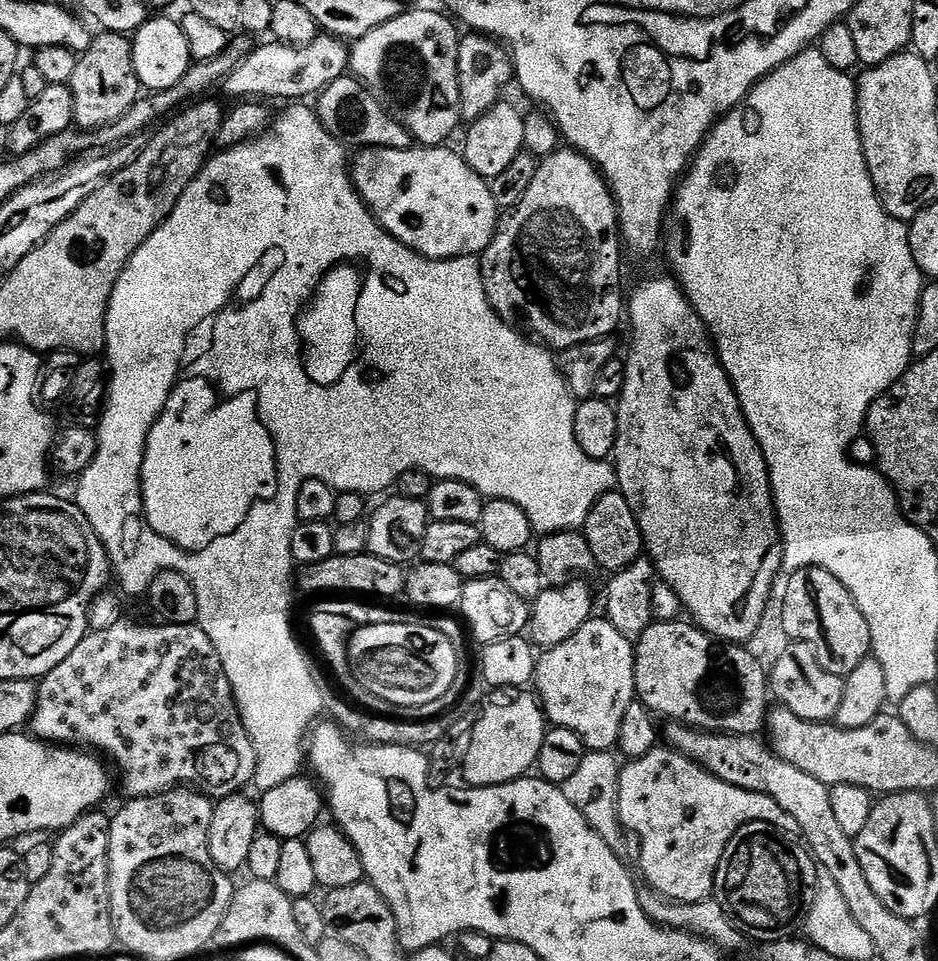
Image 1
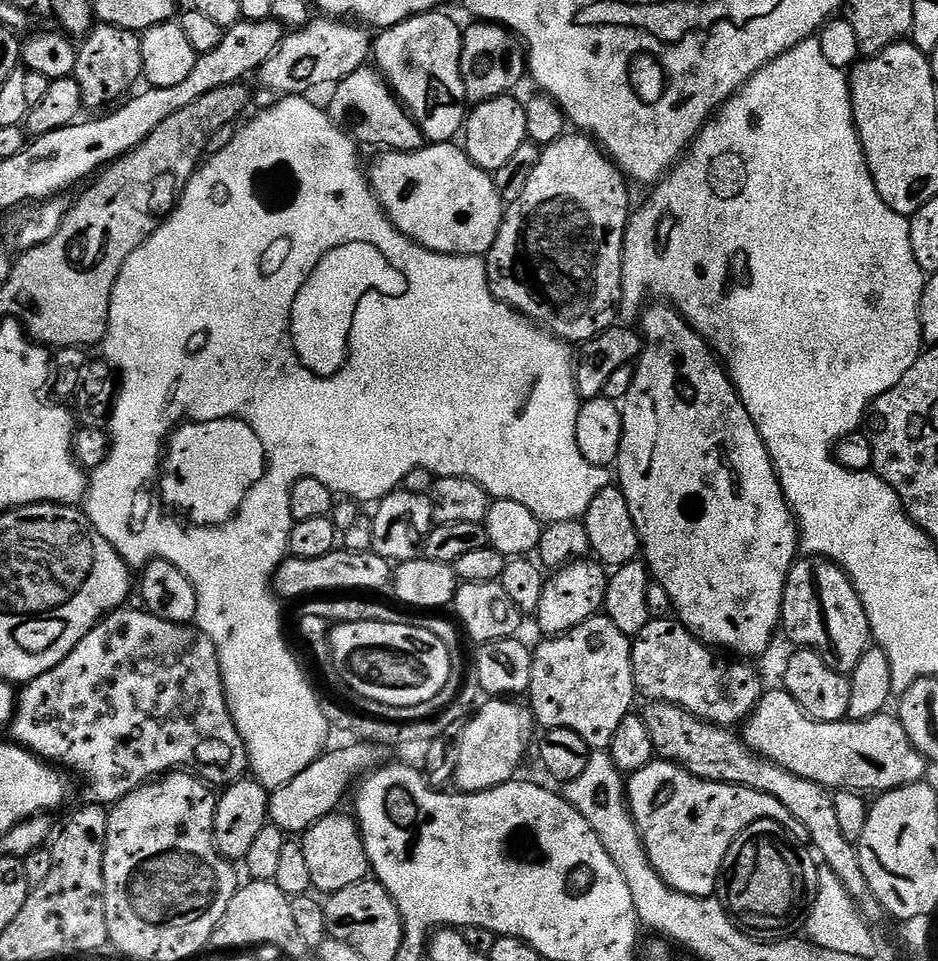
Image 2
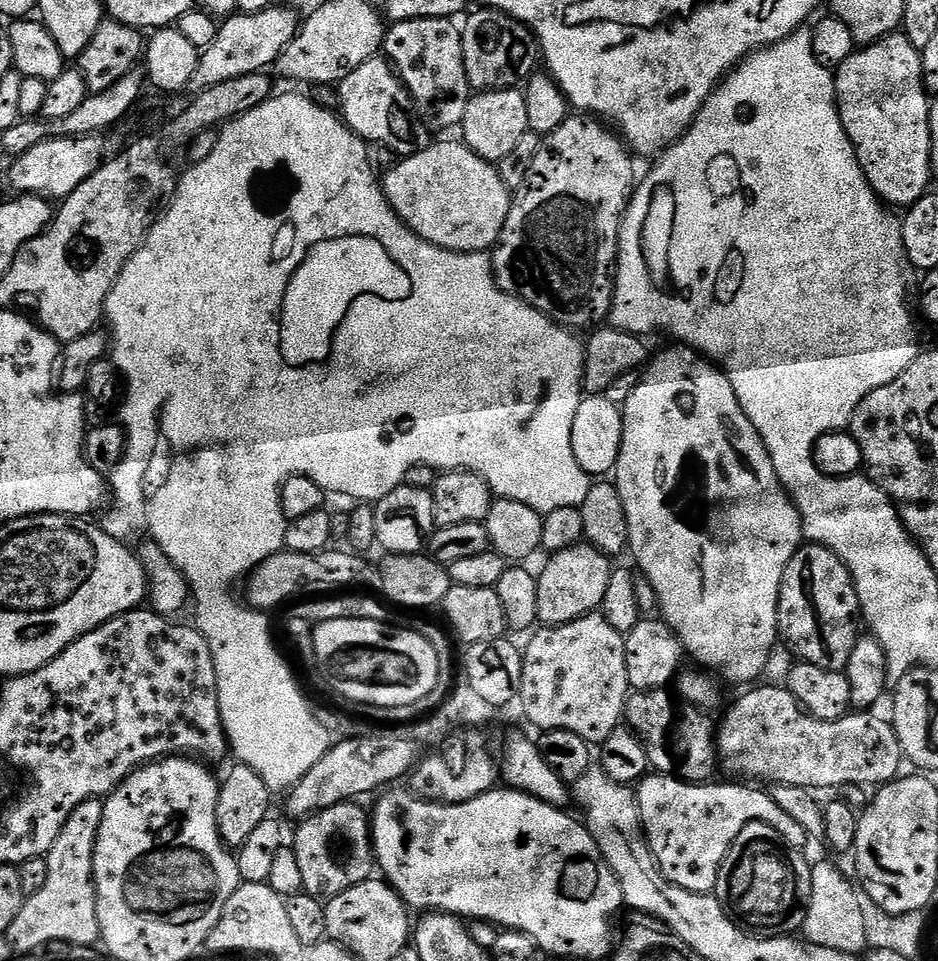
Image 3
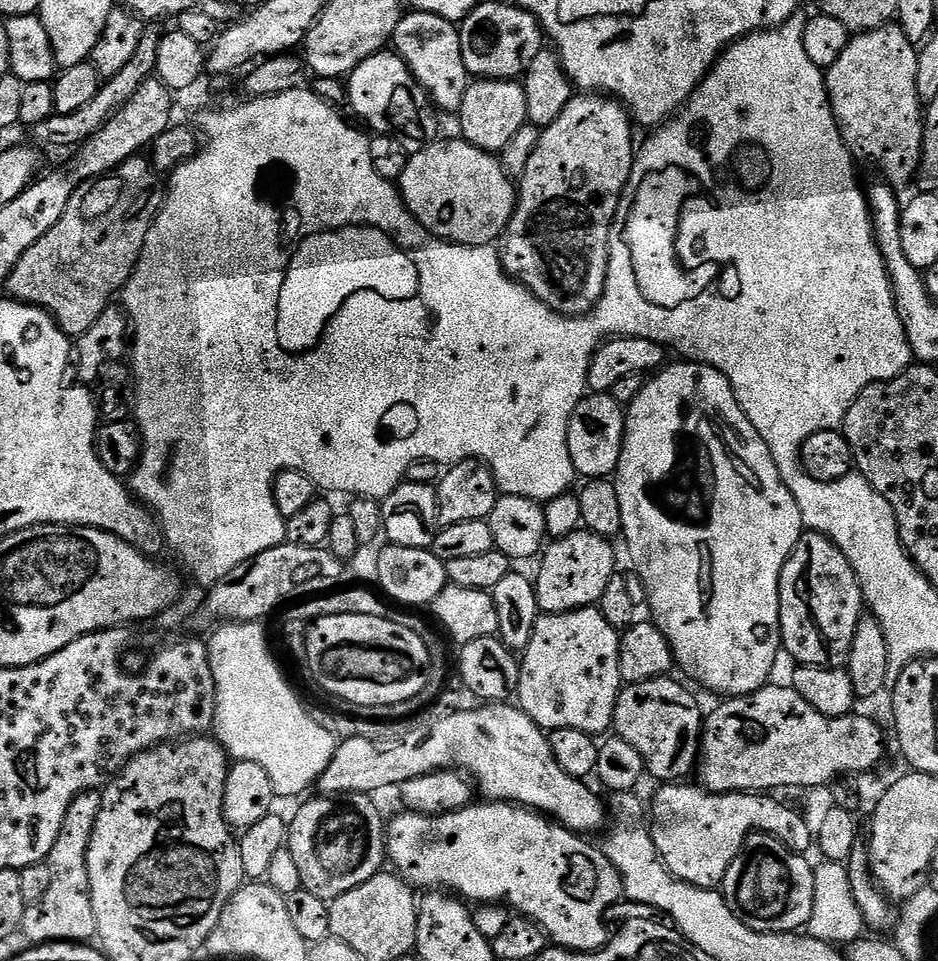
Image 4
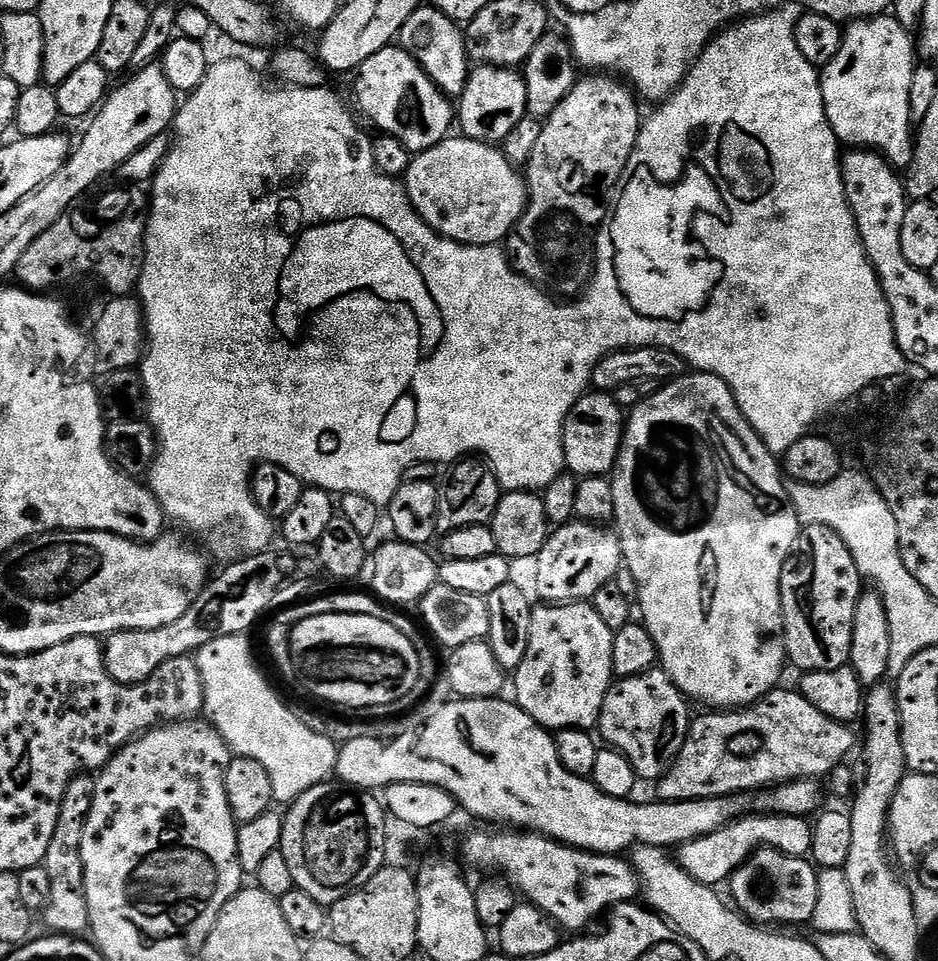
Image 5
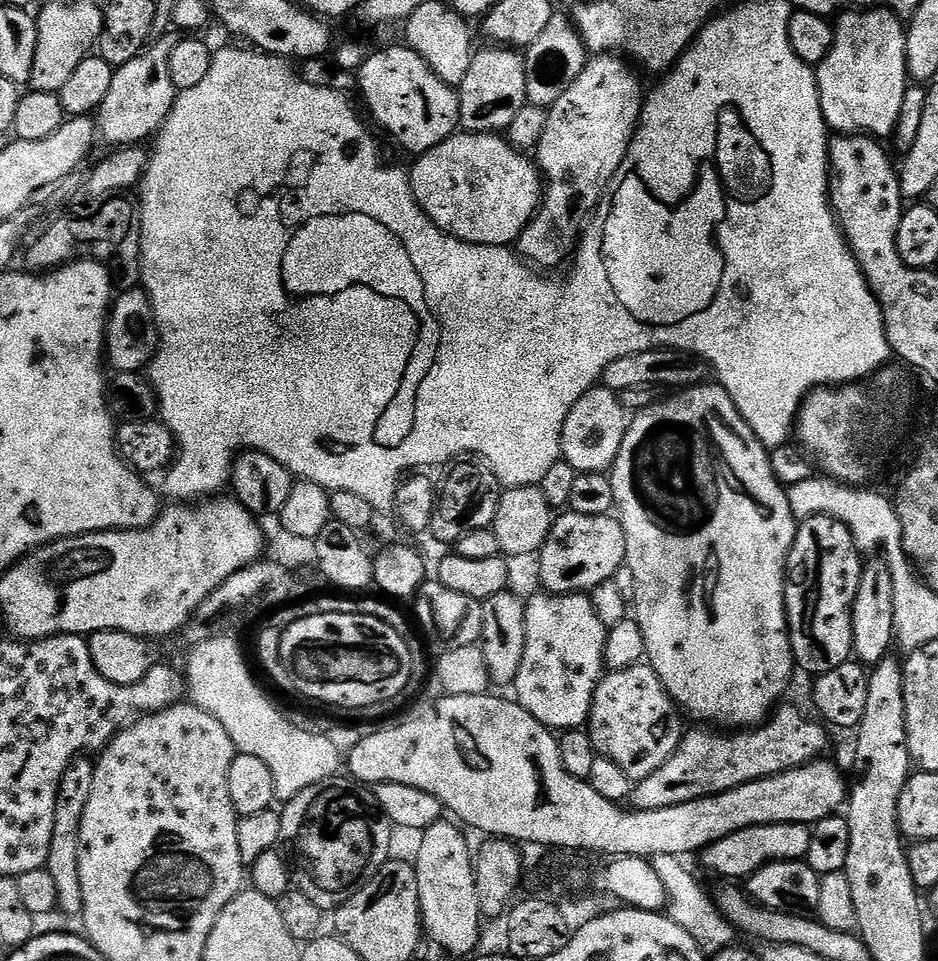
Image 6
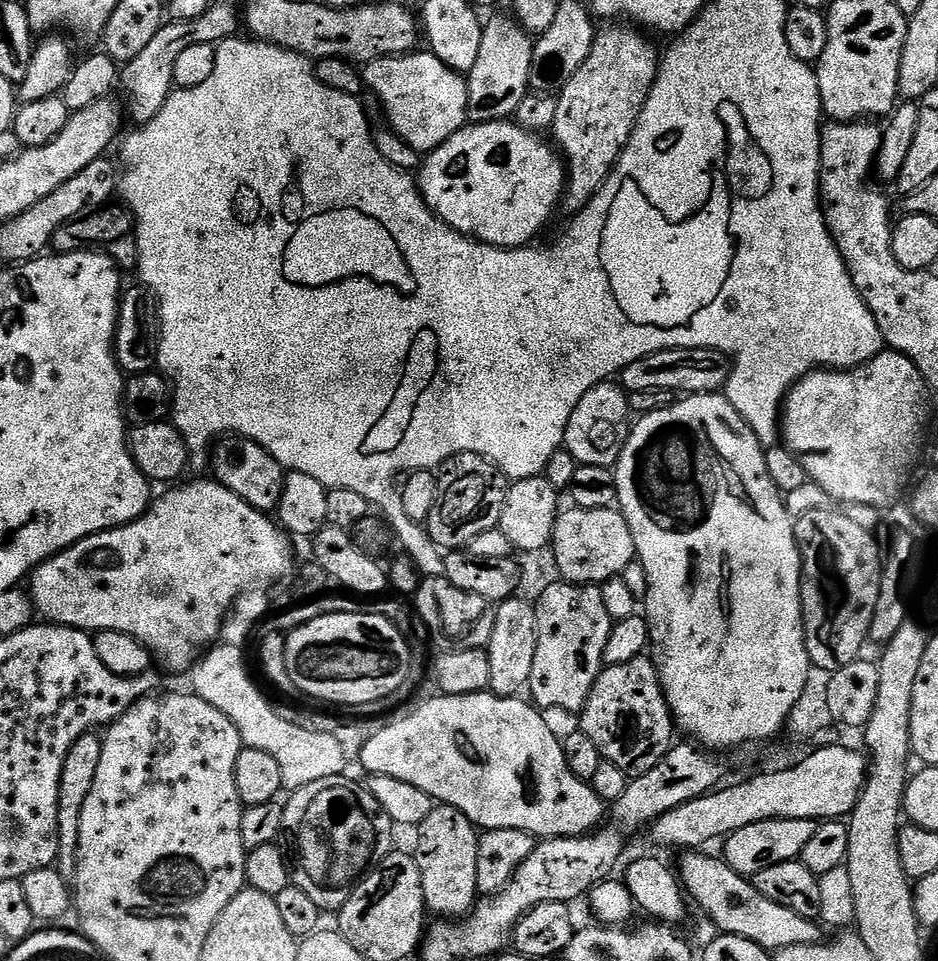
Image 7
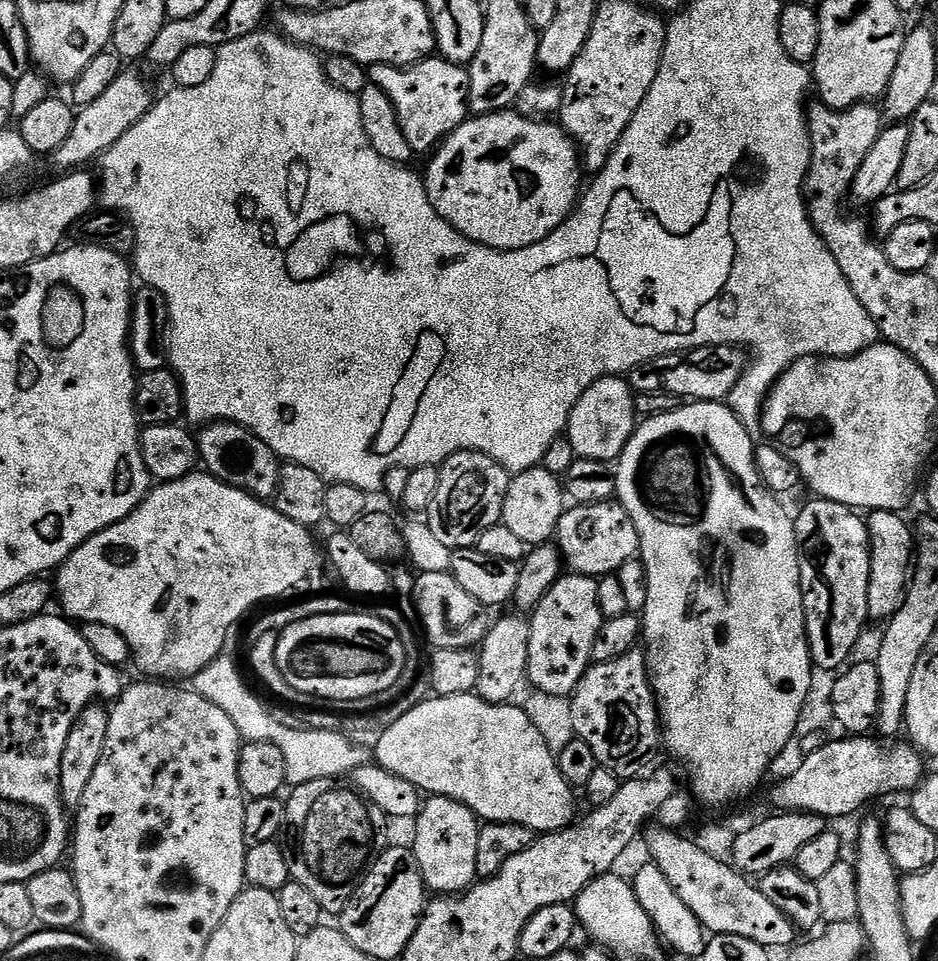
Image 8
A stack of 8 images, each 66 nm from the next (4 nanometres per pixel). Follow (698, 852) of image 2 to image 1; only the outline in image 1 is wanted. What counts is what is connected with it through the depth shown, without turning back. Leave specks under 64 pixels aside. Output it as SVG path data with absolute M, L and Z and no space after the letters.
M657 746L650 754L637 760L628 760L621 767L618 810L620 823L631 835L633 832L640 839L640 868L648 879L647 887L660 893L665 900L677 904L697 904L713 895L714 877L720 860L724 857L730 838L734 838L742 826L755 820L767 820L790 837L795 837L800 830L798 822L794 822L794 818L790 818L790 814L786 814L786 810L782 810L774 798L730 786L707 772L695 760L667 746Z

